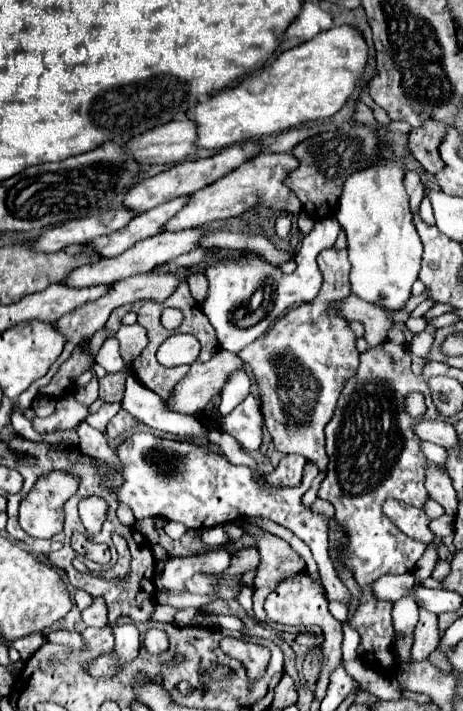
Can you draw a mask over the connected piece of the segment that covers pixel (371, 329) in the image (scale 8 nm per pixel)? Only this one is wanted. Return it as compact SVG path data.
M351 294L345 302L337 303L336 309L342 317L363 323L365 326L363 337L369 347L375 347L385 342L387 330L391 328L391 320L387 318L383 308L369 304L369 302L363 302L361 298L355 298Z

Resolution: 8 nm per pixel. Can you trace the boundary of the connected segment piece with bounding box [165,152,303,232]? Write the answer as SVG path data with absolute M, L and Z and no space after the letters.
M263 152L263 154L255 156L253 160L245 162L243 166L239 166L237 170L229 172L227 176L219 178L211 186L205 186L199 192L191 194L191 202L185 208L181 208L167 222L165 230L177 232L177 230L185 230L185 228L197 228L197 226L203 226L203 224L209 224L215 220L241 216L247 210L257 208L257 206L265 206L265 208L289 212L289 214L299 214L303 210L299 198L283 184L287 174L291 174L291 170L295 170L295 168L299 168L299 160L291 152L283 152L283 154Z

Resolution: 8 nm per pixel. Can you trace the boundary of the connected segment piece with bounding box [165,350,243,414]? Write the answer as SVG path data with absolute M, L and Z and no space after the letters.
M219 350L205 364L193 362L189 374L173 388L171 398L165 400L165 406L181 414L201 412L207 402L221 392L227 376L239 368L243 368L243 362L227 350Z

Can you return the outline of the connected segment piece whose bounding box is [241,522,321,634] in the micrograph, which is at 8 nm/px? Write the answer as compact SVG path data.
M241 522L241 528L243 528L247 534L251 534L251 536L255 538L257 550L259 550L259 554L261 554L261 566L259 566L259 572L257 572L255 584L253 584L253 612L255 612L255 620L265 622L265 624L271 624L271 628L277 628L277 630L281 630L281 632L293 632L293 634L299 634L299 632L311 632L311 634L321 634L321 628L319 628L319 626L311 626L311 628L283 626L283 624L271 622L271 620L265 616L263 602L265 602L265 598L275 590L275 586L277 586L277 576L293 576L293 574L297 574L297 572L303 568L305 562L303 562L303 558L301 558L301 556L299 556L285 540L281 540L279 536L275 536L275 534L267 532L267 530L261 530L261 528L257 528L257 526L251 524L251 522Z

